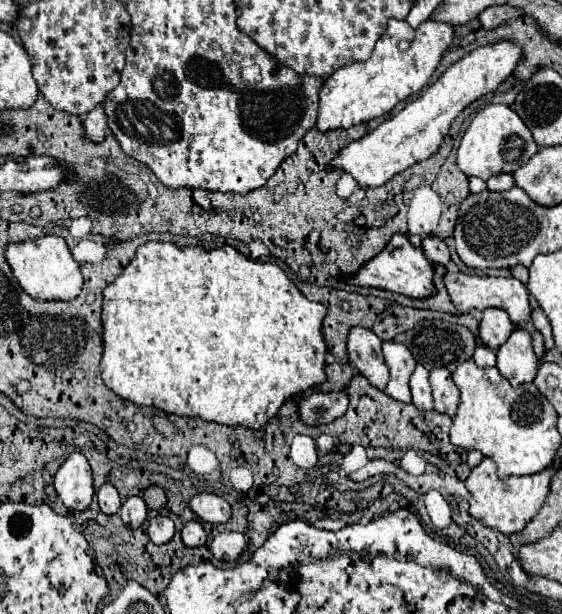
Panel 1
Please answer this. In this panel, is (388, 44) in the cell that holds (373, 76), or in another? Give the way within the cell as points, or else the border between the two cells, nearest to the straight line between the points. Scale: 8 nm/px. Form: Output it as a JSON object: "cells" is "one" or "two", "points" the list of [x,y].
{"cells":"one","points":[[375,63]]}

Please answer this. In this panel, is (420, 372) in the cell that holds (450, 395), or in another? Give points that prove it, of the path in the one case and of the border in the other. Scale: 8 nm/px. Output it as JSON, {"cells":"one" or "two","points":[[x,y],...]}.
{"cells":"two","points":[[429,371],[429,383],[432,389],[434,409]]}

